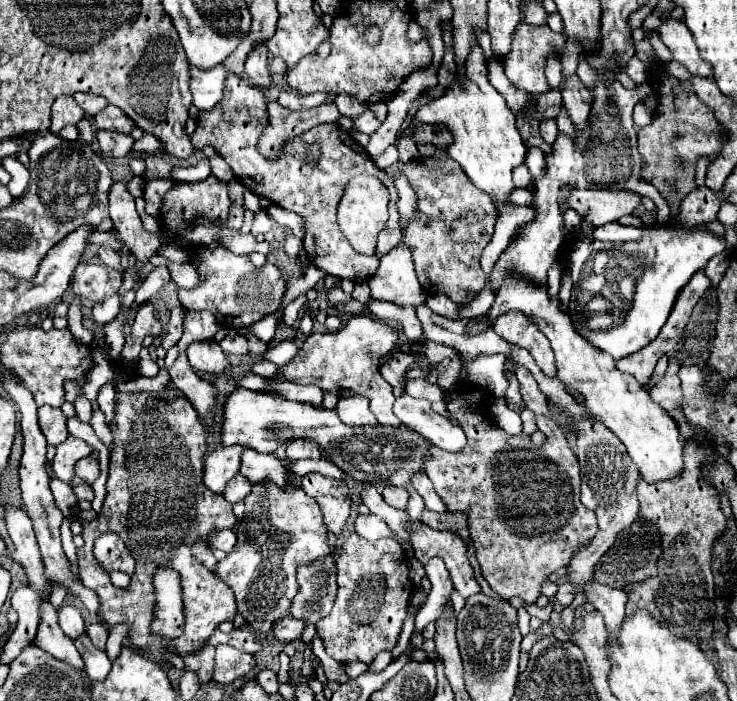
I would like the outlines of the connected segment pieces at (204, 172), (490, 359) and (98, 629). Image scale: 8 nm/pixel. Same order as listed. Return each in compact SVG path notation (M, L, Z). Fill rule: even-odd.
M208 159L199 162L191 167L179 167L173 169L171 177L174 180L198 182L205 180L211 174Z
M478 355L472 363L468 363L468 379L476 385L488 387L494 397L502 397L508 381L504 377L504 361L506 355Z
M94 623L94 625L90 625L90 627L86 627L85 632L88 637L90 637L90 641L92 641L93 645L98 648L106 649L106 642L108 639L107 626L105 624Z

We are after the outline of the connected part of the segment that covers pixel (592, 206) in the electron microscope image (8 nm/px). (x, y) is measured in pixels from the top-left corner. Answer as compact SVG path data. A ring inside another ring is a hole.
M574 189L566 195L564 201L594 229L634 213L636 207L640 205L640 197L636 197L636 193L610 189L588 189L588 191Z

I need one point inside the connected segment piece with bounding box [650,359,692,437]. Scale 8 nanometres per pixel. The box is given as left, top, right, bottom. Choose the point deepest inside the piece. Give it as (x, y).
(666, 393)

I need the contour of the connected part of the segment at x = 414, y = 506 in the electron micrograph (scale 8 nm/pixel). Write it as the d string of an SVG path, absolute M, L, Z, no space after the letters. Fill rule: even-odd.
M408 483L404 489L406 489L406 491L408 491L408 495L410 495L410 501L408 501L406 511L408 511L408 515L416 521L416 519L420 517L420 513L424 511L424 501L422 501L422 497L416 493L416 489L412 487L412 483Z

